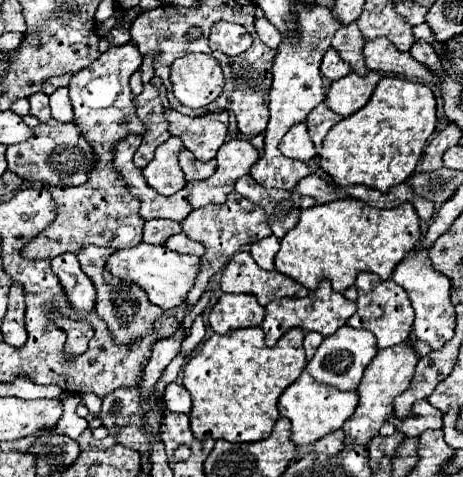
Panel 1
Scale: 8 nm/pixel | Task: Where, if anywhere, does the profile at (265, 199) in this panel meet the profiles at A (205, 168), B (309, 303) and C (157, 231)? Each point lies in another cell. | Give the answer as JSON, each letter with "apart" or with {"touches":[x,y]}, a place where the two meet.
{"A":"apart","B":"apart","C":"apart"}

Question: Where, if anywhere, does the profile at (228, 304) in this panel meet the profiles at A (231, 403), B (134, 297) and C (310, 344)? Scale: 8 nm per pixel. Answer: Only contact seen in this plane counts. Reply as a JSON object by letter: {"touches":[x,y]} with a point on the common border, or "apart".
{"A":{"touches":[236,329]},"B":"apart","C":"apart"}

